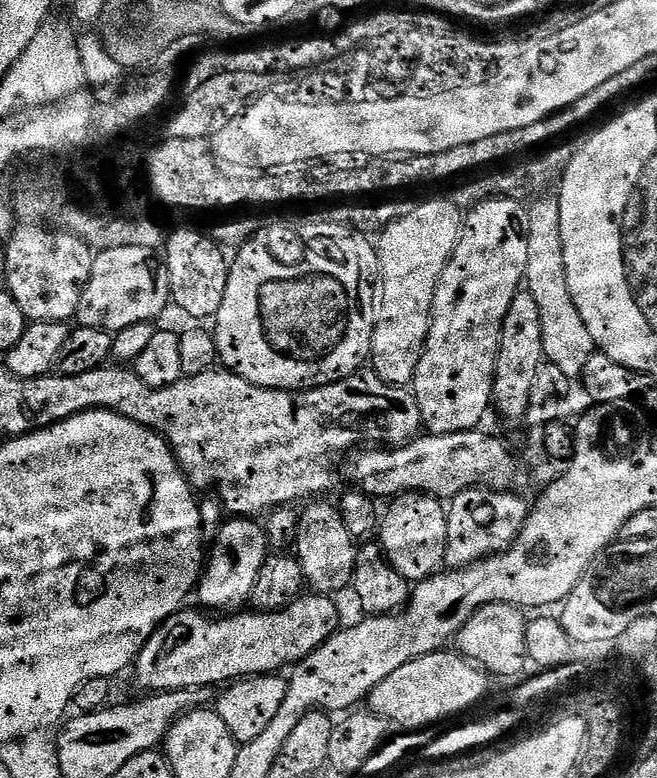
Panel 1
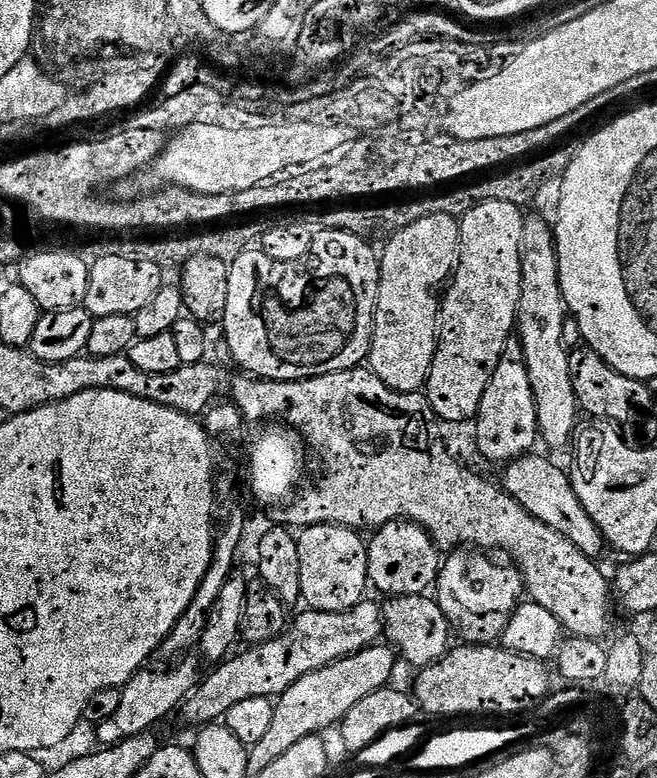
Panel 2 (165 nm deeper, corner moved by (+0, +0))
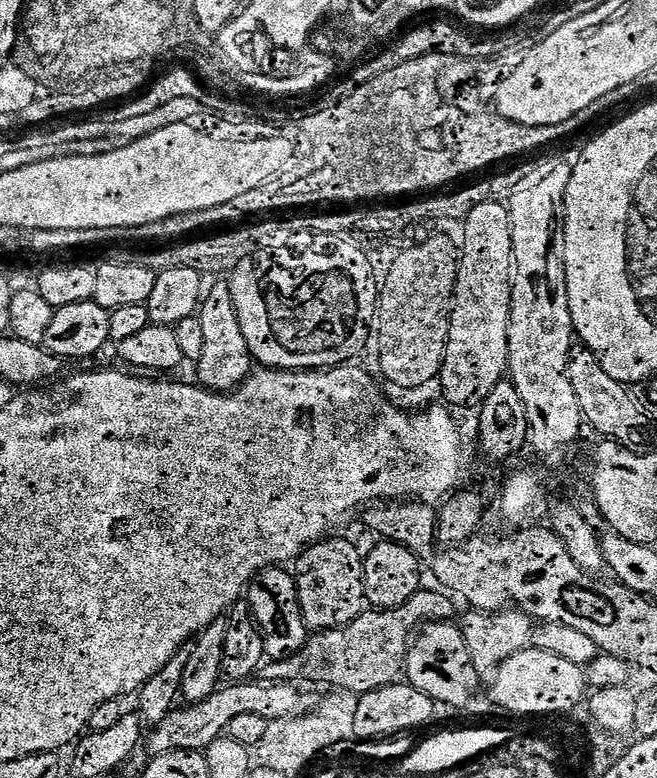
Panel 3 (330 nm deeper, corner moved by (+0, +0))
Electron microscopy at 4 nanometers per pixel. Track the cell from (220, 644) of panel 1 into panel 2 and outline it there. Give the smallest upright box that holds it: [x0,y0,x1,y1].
[99,658,198,746]

